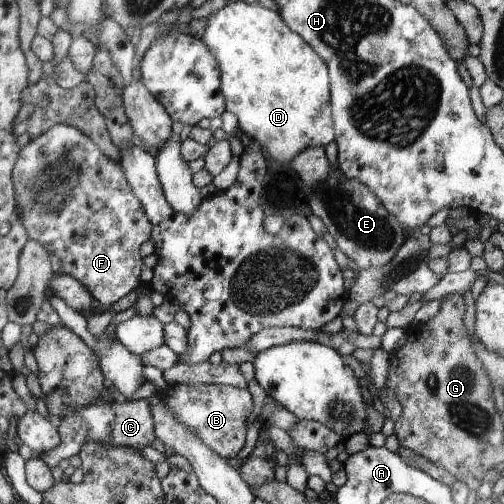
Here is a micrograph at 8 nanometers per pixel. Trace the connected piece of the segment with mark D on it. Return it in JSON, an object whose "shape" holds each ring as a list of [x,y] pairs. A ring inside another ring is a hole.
{"shape":[[[244,1],[227,2],[224,8],[207,19],[208,24],[206,24],[201,39],[205,40],[205,43],[212,49],[214,56],[217,57],[221,69],[221,88],[225,95],[225,110],[229,110],[236,115],[240,132],[248,134],[253,142],[266,150],[266,154],[270,154],[274,160],[278,160],[282,164],[290,164],[296,155],[300,155],[308,147],[324,148],[334,140],[335,130],[330,104],[330,77],[326,62],[316,54],[316,51],[307,42],[304,42],[304,39],[299,34],[292,32],[288,28],[280,12],[261,7],[259,4],[248,5]]]}

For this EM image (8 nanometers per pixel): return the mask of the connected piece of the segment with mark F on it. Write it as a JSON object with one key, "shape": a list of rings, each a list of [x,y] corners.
{"shape":[[[57,124],[40,136],[30,139],[22,147],[20,158],[13,168],[13,184],[16,186],[17,208],[20,210],[21,220],[24,222],[25,228],[28,230],[29,238],[40,242],[46,247],[56,275],[70,275],[72,278],[81,281],[102,306],[112,307],[120,298],[126,296],[132,290],[138,289],[143,259],[140,256],[140,246],[142,246],[142,242],[146,242],[148,238],[151,238],[150,232],[153,232],[153,226],[150,226],[151,220],[145,212],[145,207],[141,202],[138,202],[139,197],[129,184],[122,166],[118,165],[116,161],[111,161],[88,134],[70,125]]]}

